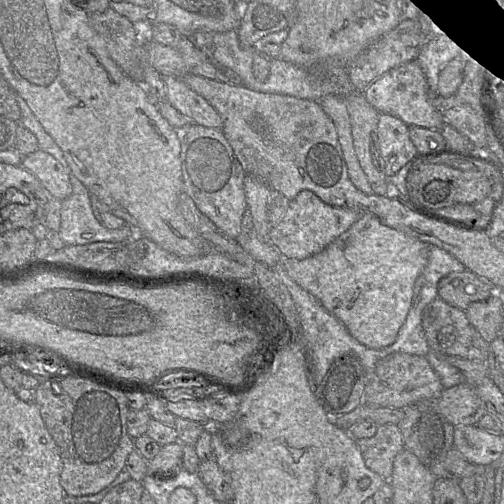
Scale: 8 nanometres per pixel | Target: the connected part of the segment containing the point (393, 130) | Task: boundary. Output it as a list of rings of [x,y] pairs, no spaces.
[[[381,113],[376,131],[385,175],[393,176],[418,153],[409,137],[409,127],[398,117]]]

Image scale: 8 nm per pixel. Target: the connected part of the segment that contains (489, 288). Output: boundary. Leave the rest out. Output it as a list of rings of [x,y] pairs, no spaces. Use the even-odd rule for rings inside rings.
[[[465,269],[440,279],[437,291],[445,302],[465,310],[472,302],[486,300],[496,289],[485,279]]]

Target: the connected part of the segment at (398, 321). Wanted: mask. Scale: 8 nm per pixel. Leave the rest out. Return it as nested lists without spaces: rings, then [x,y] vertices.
[[[361,214],[359,219],[321,252],[297,260],[283,257],[288,275],[311,293],[363,345],[381,349],[394,343],[404,324],[414,293],[414,284],[427,265],[430,245],[401,231],[384,225],[373,214]]]

